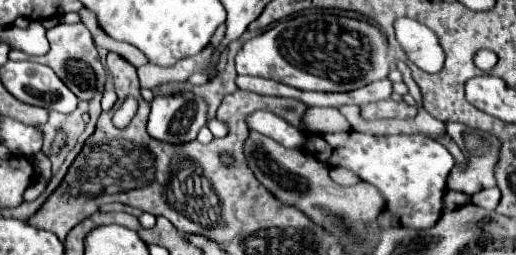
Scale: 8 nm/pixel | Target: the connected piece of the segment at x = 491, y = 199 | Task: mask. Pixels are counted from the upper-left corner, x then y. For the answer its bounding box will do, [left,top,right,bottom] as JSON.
[470,187,500,209]

